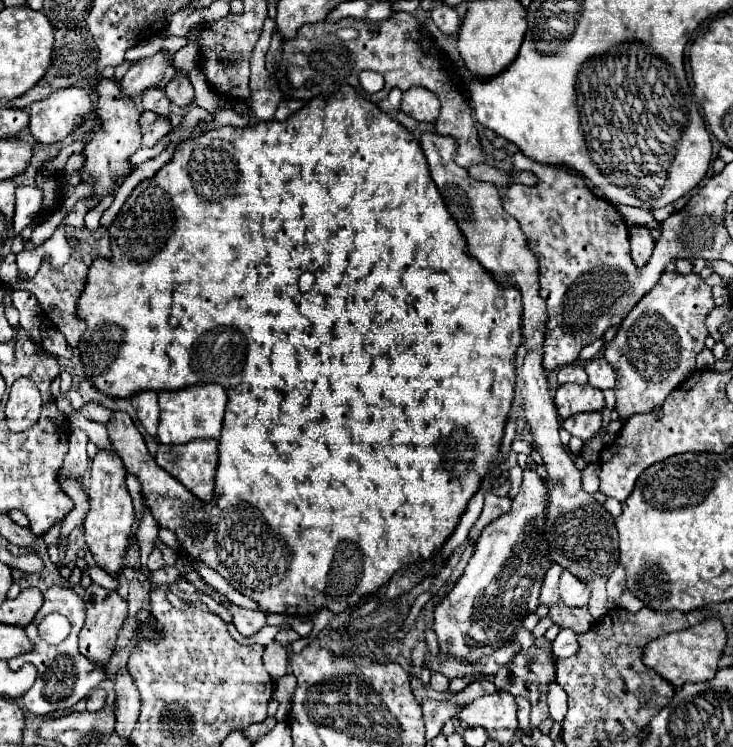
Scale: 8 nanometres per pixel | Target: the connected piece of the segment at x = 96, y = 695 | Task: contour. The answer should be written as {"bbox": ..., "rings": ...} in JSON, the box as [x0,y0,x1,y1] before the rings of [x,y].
{"bbox":[86,689,106,713],"rings":[[[94,689],[88,703],[86,703],[86,709],[90,713],[94,713],[94,711],[100,711],[104,707],[104,703],[106,703],[106,691],[104,689]]]}

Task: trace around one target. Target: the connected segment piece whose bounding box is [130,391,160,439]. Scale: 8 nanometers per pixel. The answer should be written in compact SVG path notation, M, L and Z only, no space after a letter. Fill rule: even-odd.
M154 391L138 393L132 399L132 405L136 409L136 415L144 429L156 439L156 429L158 429L158 419L160 419L160 409L158 409L158 395Z

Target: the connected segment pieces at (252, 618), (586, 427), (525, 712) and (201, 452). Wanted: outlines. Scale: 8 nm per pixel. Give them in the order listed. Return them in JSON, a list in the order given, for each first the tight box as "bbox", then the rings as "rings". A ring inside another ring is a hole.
[{"bbox":[226,603,266,637],"rings":[[[228,603],[226,609],[232,613],[234,625],[236,625],[238,633],[244,635],[244,637],[252,637],[254,633],[258,633],[266,625],[266,613],[264,611],[242,609],[242,607],[232,605],[232,603]]]},{"bbox":[562,413,602,441],"rings":[[[584,413],[584,415],[576,415],[576,417],[568,417],[562,421],[562,427],[570,433],[576,435],[582,441],[592,439],[600,427],[602,427],[602,413]]]},{"bbox":[516,697,530,731],"rings":[[[516,697],[516,705],[518,705],[518,721],[520,721],[520,731],[526,729],[526,725],[530,723],[530,703],[524,697]]]},{"bbox":[154,439,218,499],"rings":[[[202,439],[190,441],[186,445],[158,445],[154,459],[198,499],[214,499],[218,441]]]}]

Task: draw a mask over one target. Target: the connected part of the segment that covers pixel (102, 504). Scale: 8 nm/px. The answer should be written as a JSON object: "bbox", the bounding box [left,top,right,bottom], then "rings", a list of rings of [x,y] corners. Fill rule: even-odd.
{"bbox":[84,451,134,577],"rings":[[[98,451],[98,455],[92,461],[92,473],[90,473],[90,511],[84,519],[84,537],[86,545],[100,569],[104,569],[110,577],[118,577],[124,569],[124,557],[128,549],[128,539],[132,535],[134,525],[134,507],[132,497],[128,495],[126,487],[126,469],[118,455]]]}

